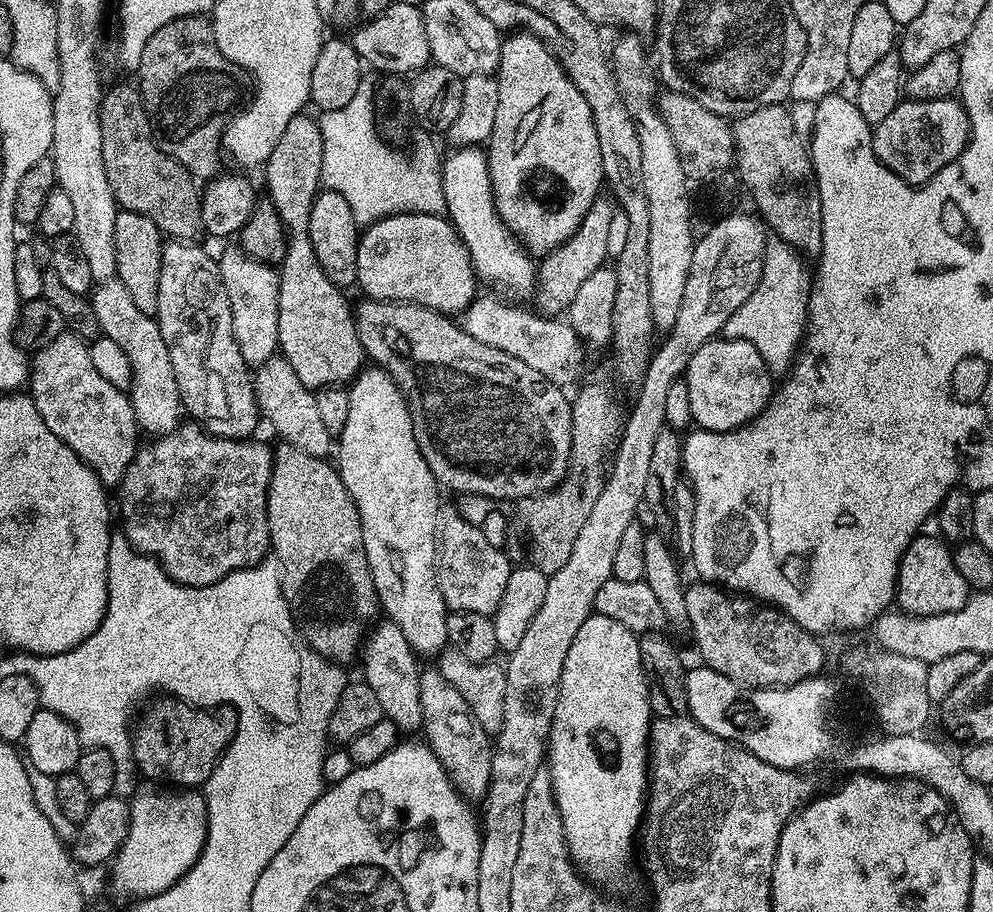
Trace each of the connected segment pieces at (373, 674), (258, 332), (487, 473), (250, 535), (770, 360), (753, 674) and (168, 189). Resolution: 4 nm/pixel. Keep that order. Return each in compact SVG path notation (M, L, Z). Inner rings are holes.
M387 618L381 619L367 633L362 645L362 660L363 656L363 683L368 684L370 690L374 690L374 694L378 694L378 702L382 702L385 717L395 722L401 733L412 732L415 728L417 731L423 725L420 697L421 671L419 666L416 666L417 653L412 651L410 642L406 642L406 634L398 630L394 621Z
M239 246L228 248L218 256L218 267L230 302L230 318L238 350L242 350L242 358L249 366L264 364L278 350L279 271L271 264L263 264L246 255Z
M371 298L361 299L361 304L358 303L354 308L354 315L356 317L356 329L358 330L358 338L362 342L364 347L364 355L373 365L379 366L384 371L389 372L392 375L392 381L400 387L400 393L403 394L405 400L408 401L408 409L410 410L410 418L412 419L412 425L414 426L414 438L418 442L418 450L422 454L422 458L426 458L426 466L430 466L430 470L434 474L437 485L443 486L445 489L453 488L453 493L456 494L471 494L473 496L486 496L493 502L499 502L499 500L509 500L509 502L515 502L523 498L523 496L536 496L539 492L546 492L549 488L560 483L568 475L568 463L570 462L570 450L572 449L572 406L569 397L564 397L565 389L561 385L552 383L542 374L538 374L538 370L534 370L534 366L526 366L526 362L522 362L518 358L514 358L510 354L506 354L502 350L494 350L494 346L486 346L486 342L478 342L478 338L470 338L470 334L466 334L466 330L459 323L456 324L451 315L436 312L433 308L427 308L421 304L404 304L401 300L374 300Z
M195 422L181 423L179 428L174 429L172 432L167 432L164 436L157 436L151 442L145 446L137 447L136 456L132 459L132 465L126 470L126 474L122 478L122 482L118 485L118 492L120 492L120 512L118 508L118 516L124 519L124 528L122 528L123 535L128 537L128 541L132 544L133 548L142 556L152 556L157 560L160 565L166 570L169 577L172 580L177 580L179 584L189 584L192 588L201 588L207 584L213 584L218 582L222 578L226 578L231 572L237 572L243 568L253 568L255 564L259 564L265 556L270 552L270 541L268 539L268 487L270 486L270 478L272 477L272 458L274 455L271 447L267 448L264 444L259 444L256 438L245 438L243 440L231 440L230 438L218 438L217 436L211 436L205 428L201 428L199 424Z
M779 238L773 241L764 249L764 265L754 294L730 314L724 323L723 335L729 340L750 342L750 346L762 354L762 362L766 362L769 372L784 374L791 369L802 347L804 329L808 327L810 276L804 273L805 261L792 245Z
M707 582L689 583L685 587L686 609L689 614L688 628L692 640L700 651L700 656L707 667L718 674L730 678L735 684L746 688L785 688L794 682L809 680L811 676L821 675L824 668L824 650L813 633L808 632L798 622L794 622L780 609L751 599L743 594L733 594L721 590L717 585Z
M116 84L103 93L100 102L102 158L110 190L125 212L137 212L159 226L165 237L181 242L196 242L205 235L197 181L156 143L148 111L139 87Z

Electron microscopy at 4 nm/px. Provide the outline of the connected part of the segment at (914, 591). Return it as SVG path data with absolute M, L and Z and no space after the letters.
M917 534L908 543L900 559L895 598L899 611L907 612L910 616L933 616L962 610L970 589L966 578L962 578L962 573L958 571L958 566L954 566L953 549L935 535L924 535Z

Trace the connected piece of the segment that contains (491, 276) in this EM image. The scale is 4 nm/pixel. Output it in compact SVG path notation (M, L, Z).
M460 146L452 151L456 152L443 157L440 174L446 198L446 216L470 254L477 281L481 285L493 284L497 288L495 291L504 298L531 297L538 283L538 268L524 245L504 225L494 206L485 149L480 146Z

